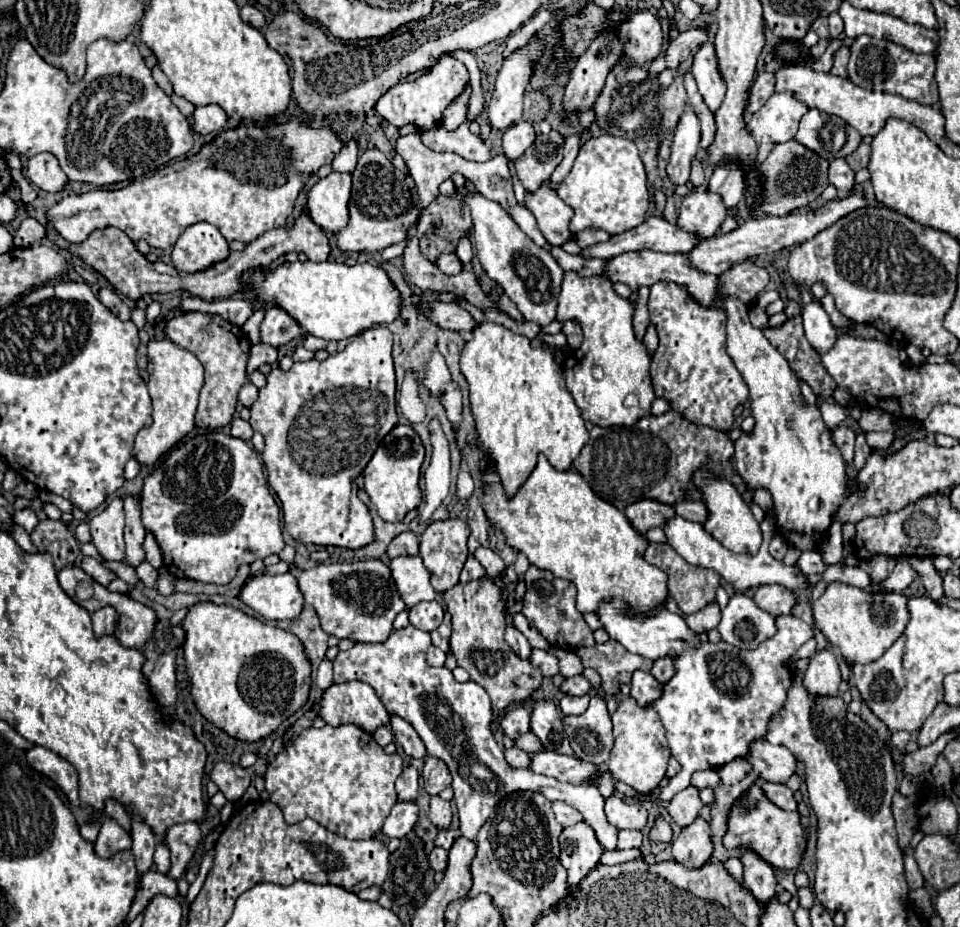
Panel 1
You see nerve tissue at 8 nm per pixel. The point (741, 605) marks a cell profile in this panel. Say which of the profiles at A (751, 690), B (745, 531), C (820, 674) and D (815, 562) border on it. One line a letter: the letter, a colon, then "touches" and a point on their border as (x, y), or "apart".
A: touches (758, 644)
B: apart
C: apart
D: apart

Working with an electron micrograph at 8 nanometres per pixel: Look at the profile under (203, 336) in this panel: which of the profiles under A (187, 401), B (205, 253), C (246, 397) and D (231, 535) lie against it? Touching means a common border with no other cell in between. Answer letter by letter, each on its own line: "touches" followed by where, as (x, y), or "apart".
A: touches (202, 367)
B: apart
C: touches (239, 391)
D: touches (210, 429)

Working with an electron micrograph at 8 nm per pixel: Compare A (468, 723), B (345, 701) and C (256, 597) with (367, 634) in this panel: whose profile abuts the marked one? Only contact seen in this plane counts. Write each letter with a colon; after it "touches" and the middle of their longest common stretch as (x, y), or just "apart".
A: touches (374, 642)
B: apart
C: touches (299, 587)

